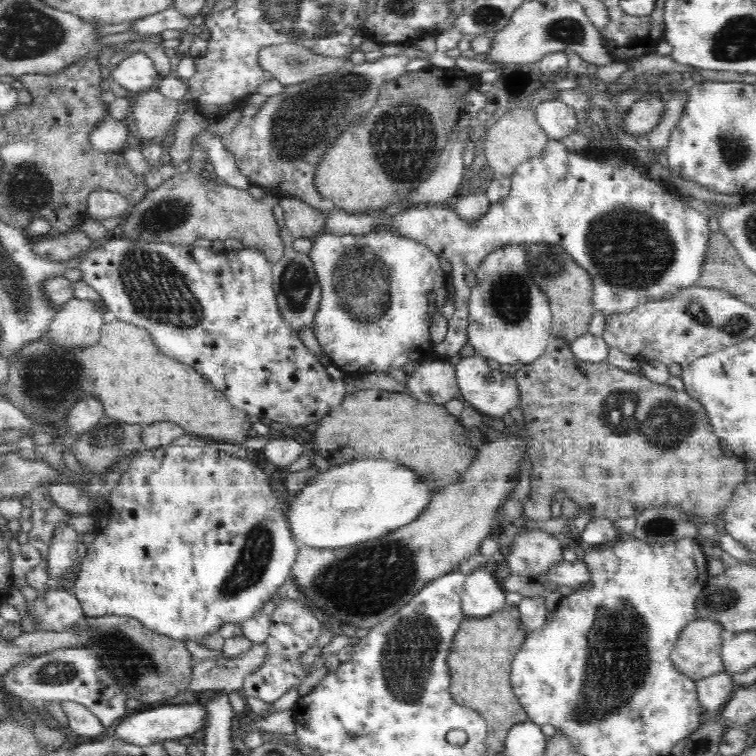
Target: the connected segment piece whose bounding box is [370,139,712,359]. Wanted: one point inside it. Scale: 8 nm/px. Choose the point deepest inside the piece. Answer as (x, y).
(638, 240)

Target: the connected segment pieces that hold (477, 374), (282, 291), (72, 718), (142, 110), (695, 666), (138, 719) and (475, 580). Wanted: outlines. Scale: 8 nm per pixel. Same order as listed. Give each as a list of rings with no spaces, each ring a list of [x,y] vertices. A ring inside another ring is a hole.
[[[480,354],[462,358],[455,365],[455,375],[462,400],[466,400],[480,414],[498,418],[508,414],[512,408],[518,406],[521,396],[519,395],[519,388],[515,377],[505,375],[499,369],[490,369],[486,360],[487,358]]]
[[[290,244],[286,246],[286,254],[273,264],[273,287],[276,291],[276,303],[284,321],[294,329],[298,335],[300,328],[308,325],[313,330],[313,320],[321,299],[321,286],[319,285],[311,258],[306,254],[297,252]]]
[[[63,700],[61,707],[68,717],[69,728],[75,741],[94,740],[94,736],[97,738],[105,732],[102,721],[86,706],[71,700]]]
[[[157,87],[134,95],[131,113],[136,124],[133,132],[143,143],[157,141],[171,133],[179,118],[178,104],[166,99]]]
[[[715,620],[690,621],[671,650],[674,668],[694,681],[724,671],[720,656],[724,636],[723,626]]]
[[[202,703],[170,704],[144,711],[135,711],[133,714],[125,716],[116,726],[115,737],[128,744],[141,747],[168,739],[177,740],[181,737],[192,737],[196,732],[204,730],[206,715],[205,705]]]
[[[495,564],[490,566],[480,567],[467,576],[461,597],[465,616],[490,616],[504,606],[505,592],[494,577],[498,568]]]

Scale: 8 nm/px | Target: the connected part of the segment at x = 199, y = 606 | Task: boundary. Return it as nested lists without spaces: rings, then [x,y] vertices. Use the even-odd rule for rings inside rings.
[[[162,446],[144,450],[130,462],[127,471],[122,474],[118,486],[112,490],[109,502],[112,515],[102,532],[97,532],[94,542],[88,547],[83,558],[77,579],[73,586],[74,595],[80,601],[83,613],[88,617],[118,615],[134,617],[146,628],[172,637],[174,640],[199,640],[206,633],[216,633],[224,623],[239,622],[251,619],[268,600],[276,600],[276,592],[288,578],[295,563],[299,547],[290,532],[289,524],[284,518],[282,508],[278,507],[277,492],[271,486],[269,476],[261,468],[259,460],[254,456],[240,460],[234,455],[229,456],[222,450],[212,447],[186,448],[182,446]]]

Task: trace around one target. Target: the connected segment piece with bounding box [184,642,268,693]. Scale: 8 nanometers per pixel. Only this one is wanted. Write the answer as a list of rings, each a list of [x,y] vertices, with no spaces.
[[[266,642],[253,644],[245,653],[237,657],[220,655],[216,660],[193,664],[192,680],[184,690],[201,692],[225,690],[230,693],[243,686],[246,675],[258,670],[268,656]]]

